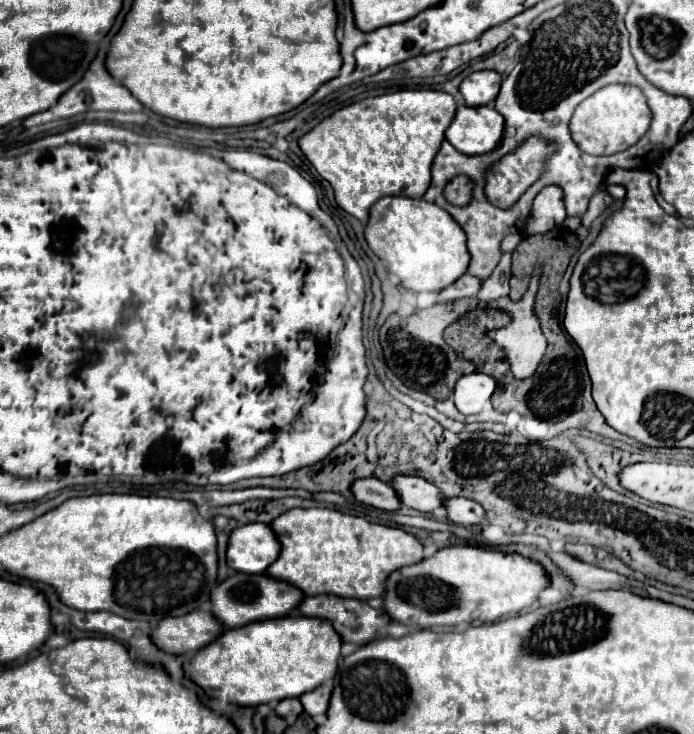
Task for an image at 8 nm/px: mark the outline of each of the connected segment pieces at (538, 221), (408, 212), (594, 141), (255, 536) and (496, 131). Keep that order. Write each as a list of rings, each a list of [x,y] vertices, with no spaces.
[[[557,185],[545,187],[533,201],[527,221],[527,235],[547,233],[565,221],[565,201]]]
[[[379,199],[369,211],[365,239],[369,249],[379,259],[387,261],[389,273],[393,273],[401,285],[411,291],[441,291],[455,283],[469,265],[469,251],[461,227],[449,217],[449,213],[423,199]]]
[[[609,85],[587,97],[571,119],[573,141],[585,151],[595,155],[611,155],[625,151],[635,145],[649,129],[651,113],[645,101],[645,95],[635,85]]]
[[[241,525],[229,537],[227,565],[241,573],[265,573],[281,553],[269,525]]]
[[[459,105],[445,137],[459,153],[481,155],[497,147],[503,137],[503,125],[503,115],[493,107]]]

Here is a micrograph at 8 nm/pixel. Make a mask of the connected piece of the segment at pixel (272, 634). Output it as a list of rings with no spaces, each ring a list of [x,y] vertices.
[[[287,615],[277,619],[255,621],[243,625],[239,629],[227,629],[217,641],[201,649],[189,663],[185,671],[189,671],[191,679],[209,691],[215,699],[223,703],[235,705],[261,705],[269,701],[281,701],[287,697],[301,697],[303,693],[313,691],[323,681],[331,679],[337,671],[337,663],[341,657],[341,637],[325,619],[305,617],[305,615]]]

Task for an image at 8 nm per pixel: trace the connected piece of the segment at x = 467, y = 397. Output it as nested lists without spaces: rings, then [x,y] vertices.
[[[469,373],[455,383],[453,403],[463,415],[475,415],[483,409],[493,391],[495,391],[495,379],[491,375]]]

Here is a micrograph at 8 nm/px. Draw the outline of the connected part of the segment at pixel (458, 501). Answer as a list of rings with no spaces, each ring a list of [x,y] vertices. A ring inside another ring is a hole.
[[[445,497],[447,519],[461,525],[475,525],[485,519],[485,511],[479,503],[465,497]]]

